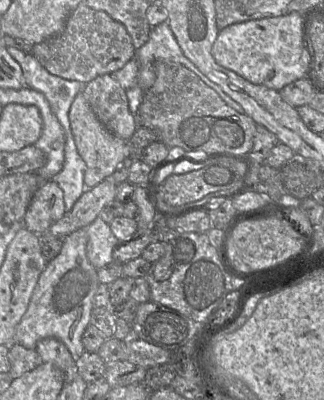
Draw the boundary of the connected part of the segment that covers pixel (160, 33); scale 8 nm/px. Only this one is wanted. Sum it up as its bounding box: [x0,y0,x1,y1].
[126,20,245,114]

